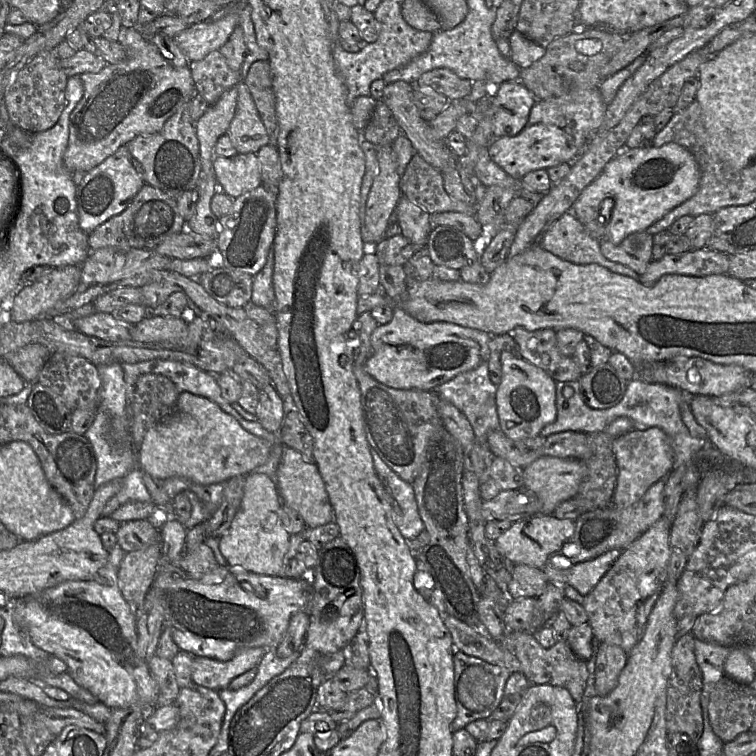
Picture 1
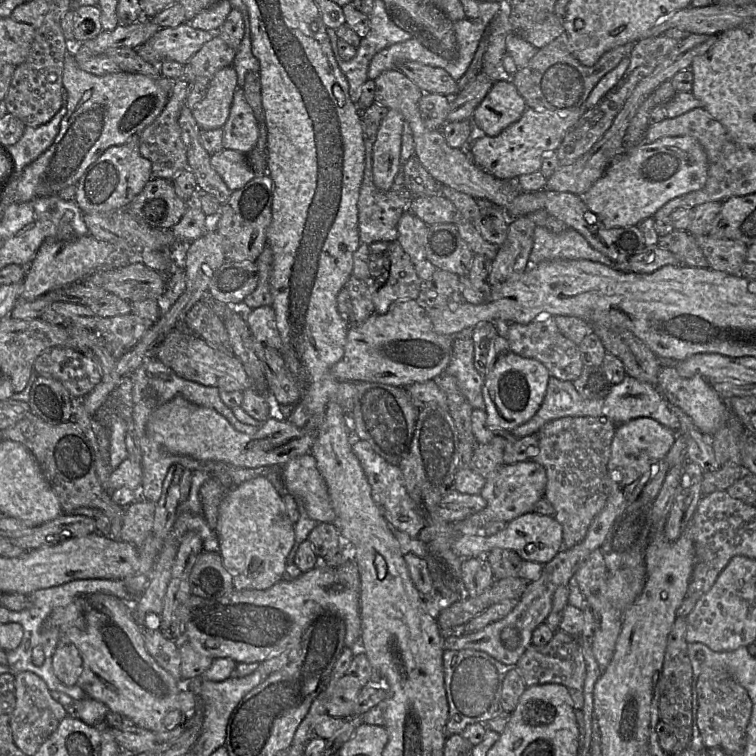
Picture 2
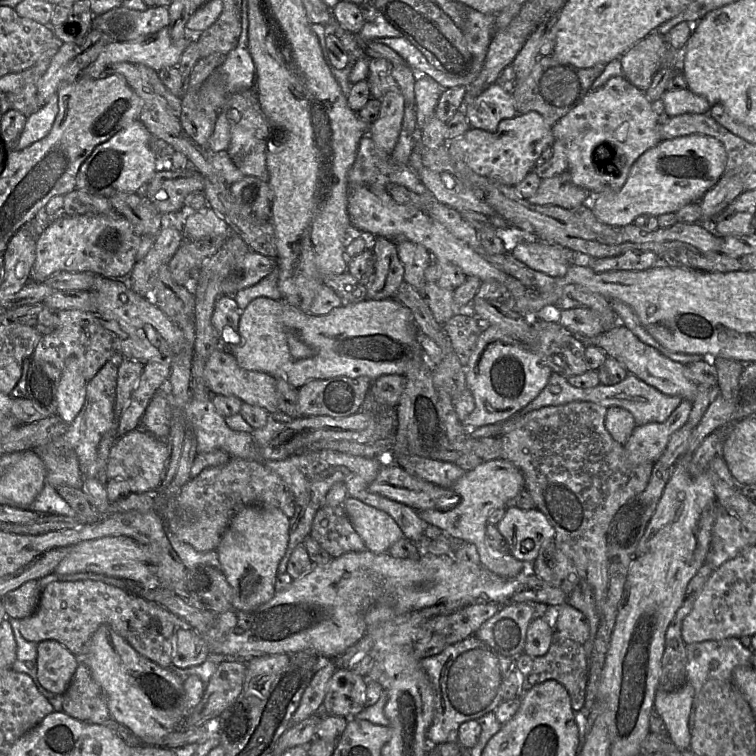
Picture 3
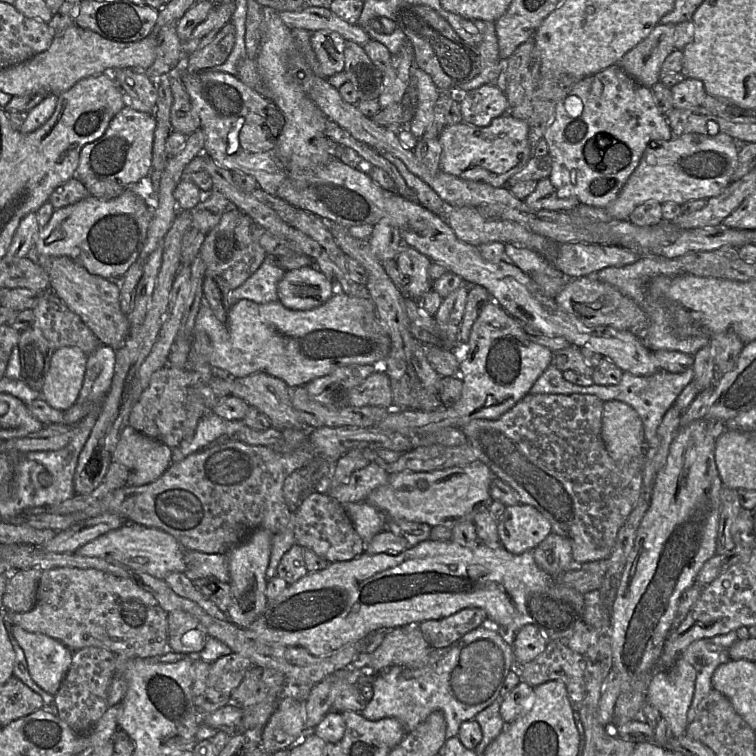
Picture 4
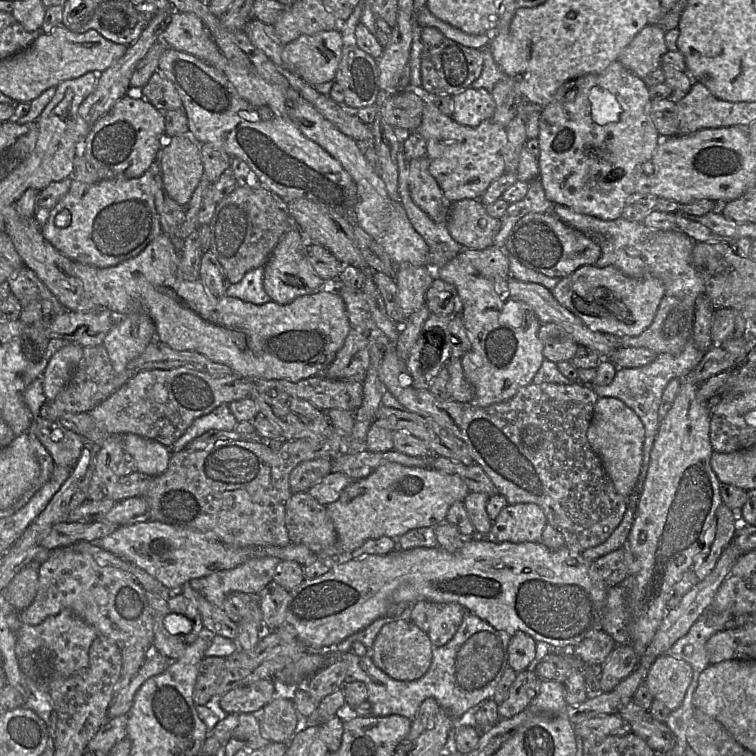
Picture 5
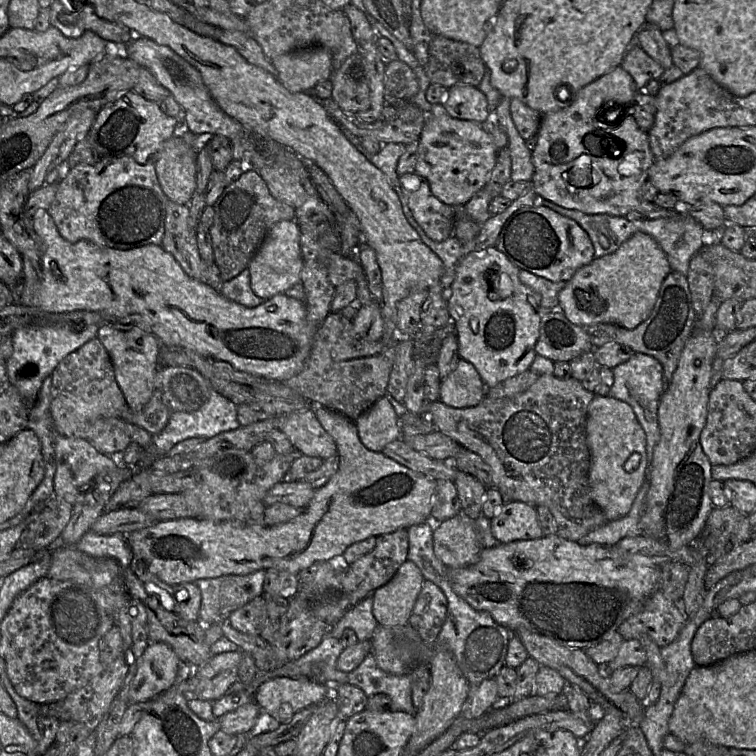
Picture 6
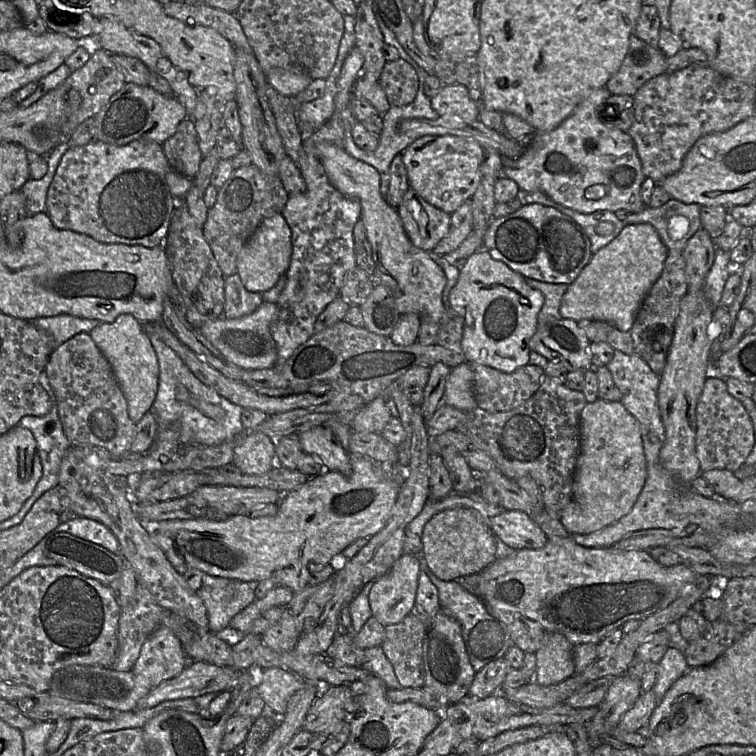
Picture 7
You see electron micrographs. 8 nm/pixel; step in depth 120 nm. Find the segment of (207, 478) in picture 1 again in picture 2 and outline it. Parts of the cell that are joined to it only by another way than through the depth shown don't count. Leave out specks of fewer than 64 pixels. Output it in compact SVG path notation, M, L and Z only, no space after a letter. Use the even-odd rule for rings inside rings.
M176 396L157 409L146 424L146 431L169 453L244 468L283 467L291 459L309 453L316 439L315 432L299 428L287 419L268 418L256 433L242 433L216 410L196 405L183 396Z

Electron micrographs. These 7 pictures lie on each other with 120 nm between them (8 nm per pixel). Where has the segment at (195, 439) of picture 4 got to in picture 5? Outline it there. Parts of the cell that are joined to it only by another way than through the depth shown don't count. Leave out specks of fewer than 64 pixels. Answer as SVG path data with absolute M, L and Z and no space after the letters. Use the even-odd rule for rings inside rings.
M223 404L211 413L197 418L172 447L178 451L177 453L182 452L190 442L204 433L212 430L233 431L237 424L229 405Z

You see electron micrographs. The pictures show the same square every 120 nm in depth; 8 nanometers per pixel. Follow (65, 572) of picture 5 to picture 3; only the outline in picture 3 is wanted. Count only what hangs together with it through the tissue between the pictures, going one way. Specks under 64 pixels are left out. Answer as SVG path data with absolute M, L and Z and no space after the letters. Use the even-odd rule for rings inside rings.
M52 581L43 588L36 612L19 619L19 631L23 638L36 643L43 640L56 640L80 658L80 654L84 652L86 644L95 631L101 625L107 625L124 638L140 655L163 668L169 668L172 665L174 638L179 621L181 620L162 605L101 581Z

